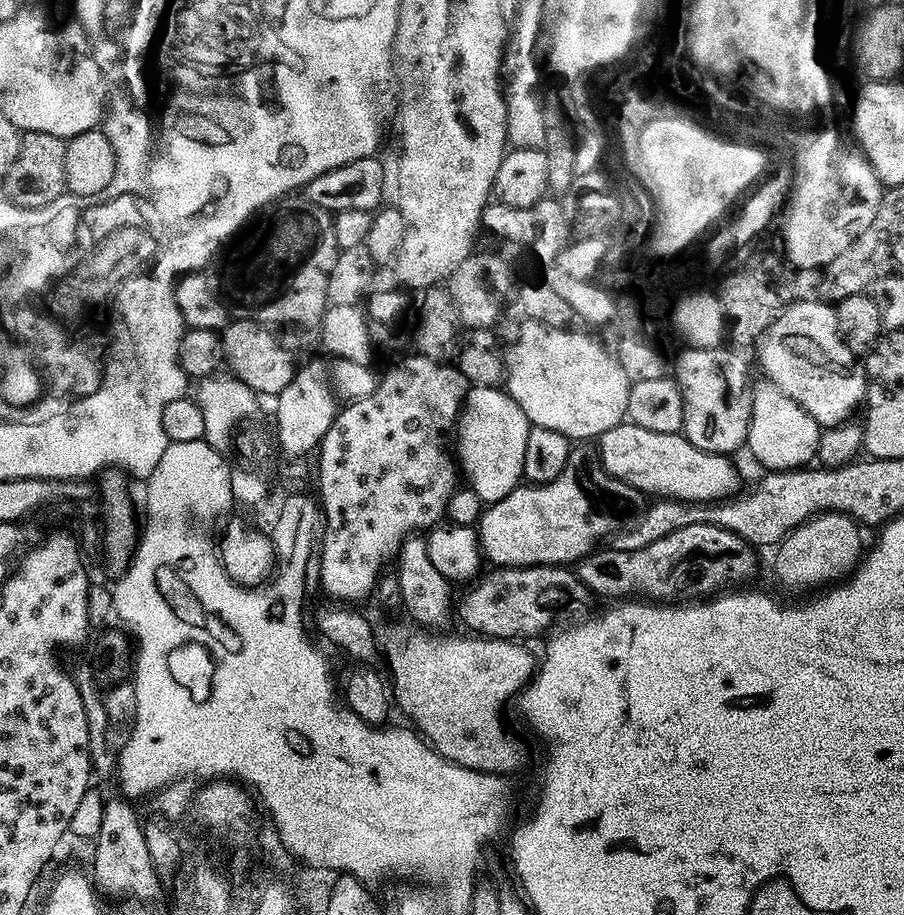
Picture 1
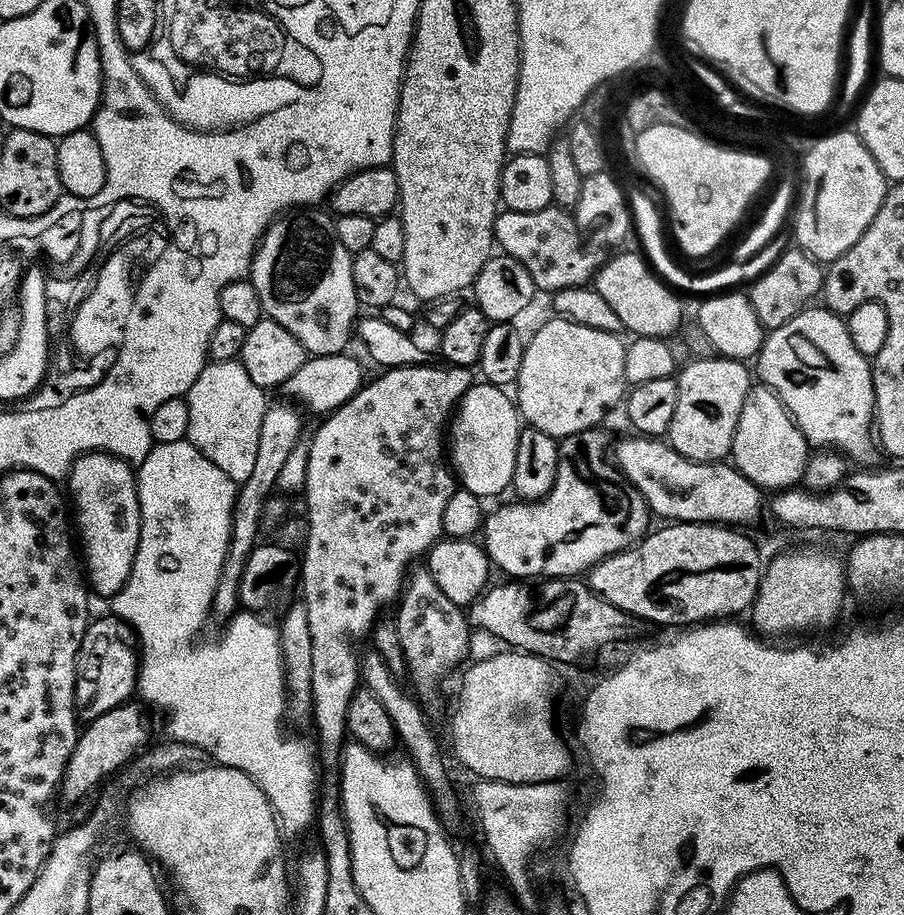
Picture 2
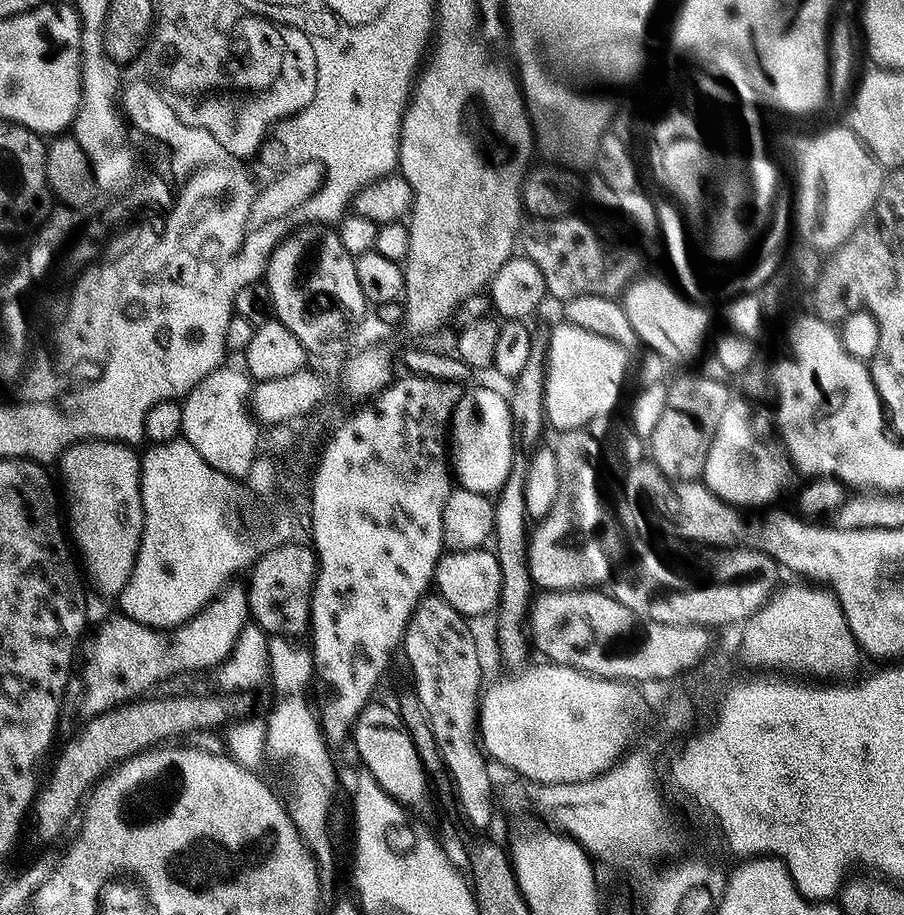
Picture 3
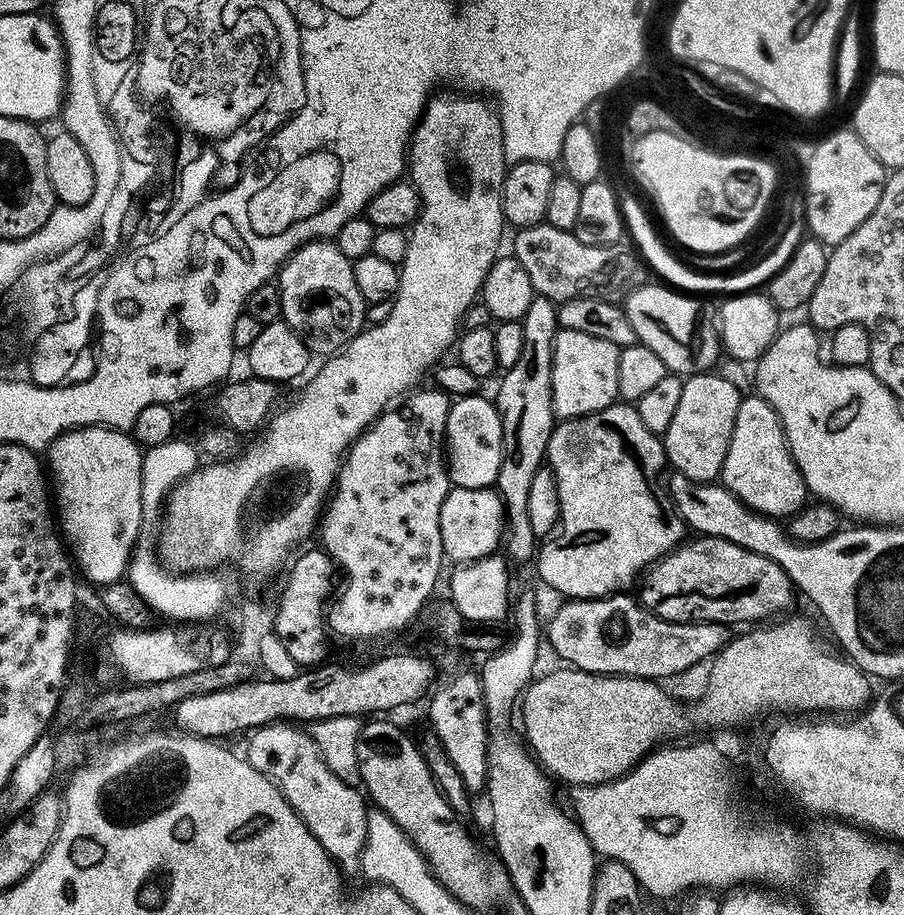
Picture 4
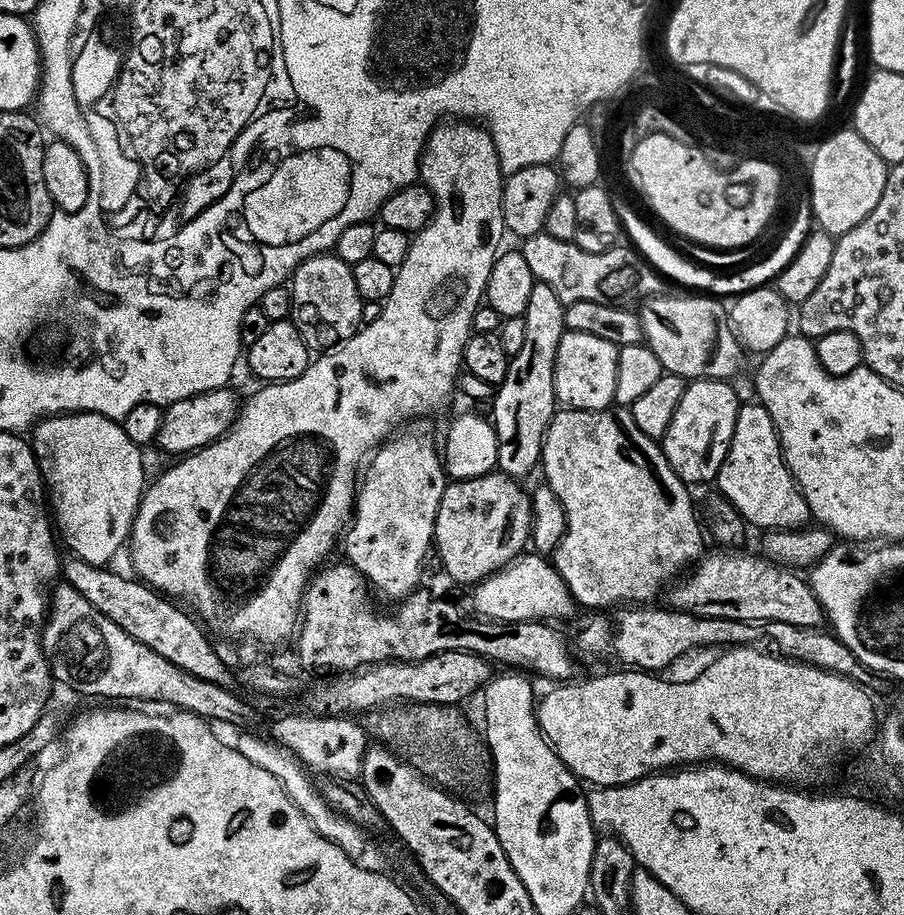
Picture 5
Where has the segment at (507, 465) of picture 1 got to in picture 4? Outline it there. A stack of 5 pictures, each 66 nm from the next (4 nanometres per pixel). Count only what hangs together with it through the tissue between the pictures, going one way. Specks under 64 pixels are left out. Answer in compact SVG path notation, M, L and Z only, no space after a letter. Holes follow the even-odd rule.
M482 394L459 397L448 410L445 432L449 481L457 488L491 487L497 478L504 453L501 418L495 403Z

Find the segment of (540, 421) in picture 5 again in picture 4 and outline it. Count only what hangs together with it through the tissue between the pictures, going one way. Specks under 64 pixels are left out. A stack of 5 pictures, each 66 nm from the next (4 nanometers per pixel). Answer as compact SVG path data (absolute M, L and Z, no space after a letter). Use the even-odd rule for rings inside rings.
M533 295L524 319L520 321L522 354L518 362L514 362L514 366L503 373L504 381L494 395L504 435L504 453L494 487L500 493L506 517L502 548L513 565L524 564L527 560L529 563L538 551L538 537L530 526L526 502L530 499L530 482L534 482L534 474L545 467L552 429L558 423L558 417L552 411L552 359L558 331L556 310L557 305L553 301Z

